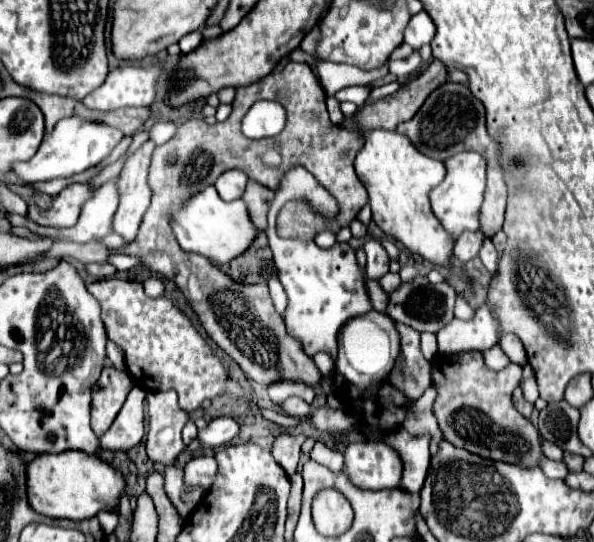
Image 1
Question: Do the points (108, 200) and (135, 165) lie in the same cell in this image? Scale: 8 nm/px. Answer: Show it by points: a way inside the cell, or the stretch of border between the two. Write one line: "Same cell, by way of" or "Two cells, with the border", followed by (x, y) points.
Two cells, with the border (113, 232), (112, 218), (116, 213), (116, 208), (118, 207), (119, 200), (116, 179)

